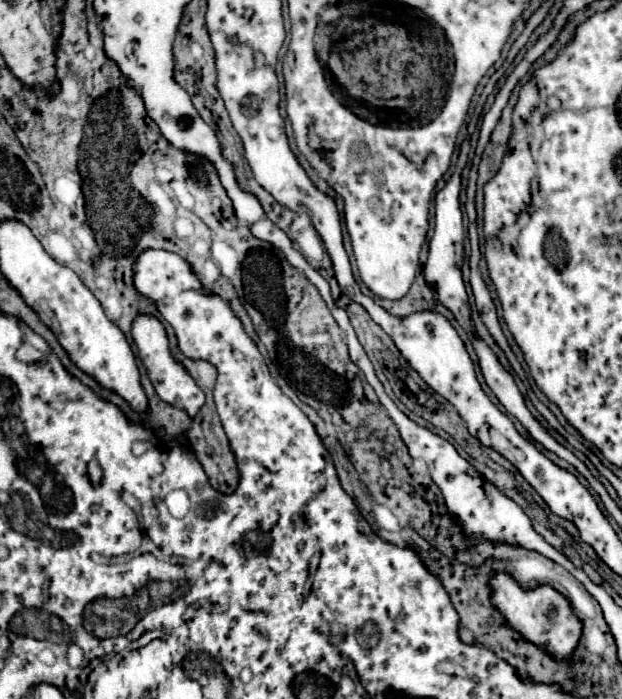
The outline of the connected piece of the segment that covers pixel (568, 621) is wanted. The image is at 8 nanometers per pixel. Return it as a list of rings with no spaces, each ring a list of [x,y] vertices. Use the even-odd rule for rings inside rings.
[[[497,574],[495,578],[491,578],[491,586],[493,586],[491,604],[497,606],[499,612],[503,612],[503,616],[507,618],[507,624],[511,624],[511,628],[515,628],[519,634],[523,634],[525,640],[543,644],[547,650],[551,650],[559,658],[571,656],[573,648],[577,646],[577,642],[581,638],[581,622],[573,614],[565,596],[561,596],[551,586],[537,586],[535,590],[523,590],[507,574]]]

